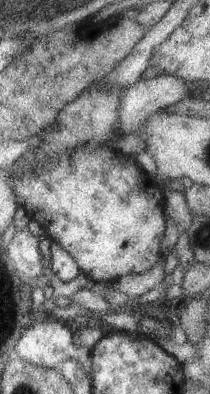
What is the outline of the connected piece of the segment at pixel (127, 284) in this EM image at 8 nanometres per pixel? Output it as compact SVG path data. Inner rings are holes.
M160 257L159 262L150 270L124 276L114 281L112 286L116 291L123 292L129 297L140 297L162 283L165 276L165 258Z

